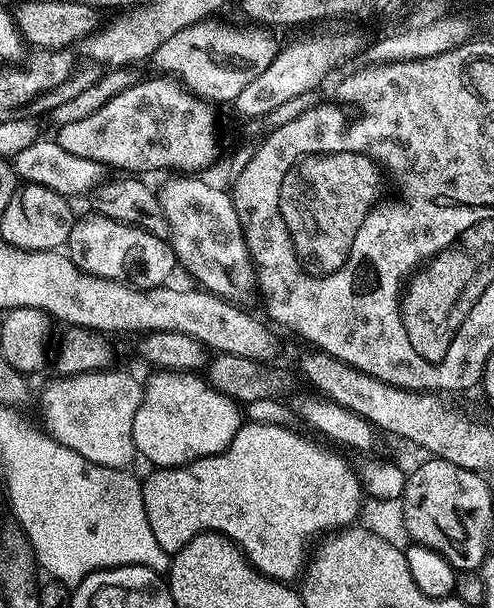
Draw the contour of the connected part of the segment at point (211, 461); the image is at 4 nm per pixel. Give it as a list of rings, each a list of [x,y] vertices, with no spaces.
[[[252,422],[242,423],[241,429],[235,434],[235,438],[216,456],[201,456],[194,460],[192,464],[183,464],[179,468],[157,468],[149,477],[144,477],[141,485],[143,494],[143,506],[147,510],[147,522],[151,522],[151,534],[155,534],[155,542],[163,546],[163,550],[170,554],[176,554],[191,542],[201,532],[220,532],[223,536],[228,536],[238,548],[244,551],[245,557],[257,571],[262,572],[264,576],[272,576],[274,580],[282,582],[293,582],[302,575],[303,569],[307,563],[307,549],[310,547],[309,539],[312,536],[320,537],[322,534],[328,534],[334,530],[340,530],[346,526],[352,525],[353,520],[361,512],[361,496],[363,489],[361,481],[355,468],[352,468],[341,456],[336,456],[333,452],[328,452],[325,448],[320,448],[317,444],[312,444],[309,440],[304,440],[294,429],[289,426],[279,424],[254,424]]]

